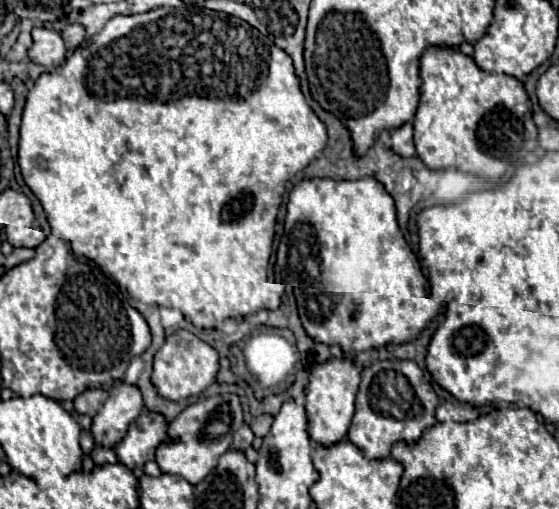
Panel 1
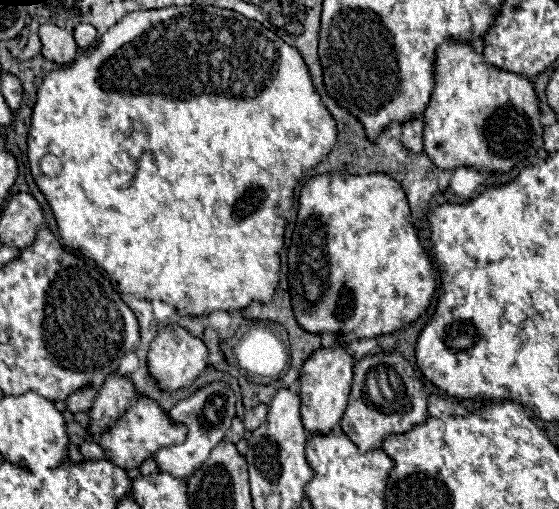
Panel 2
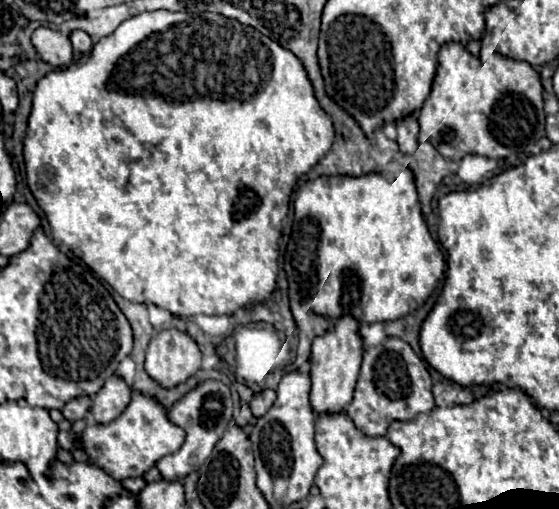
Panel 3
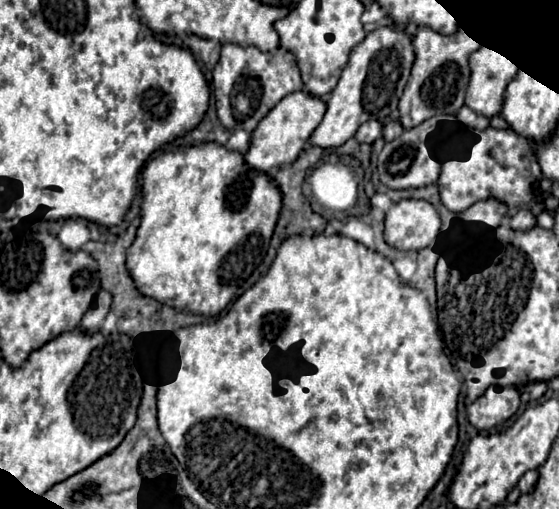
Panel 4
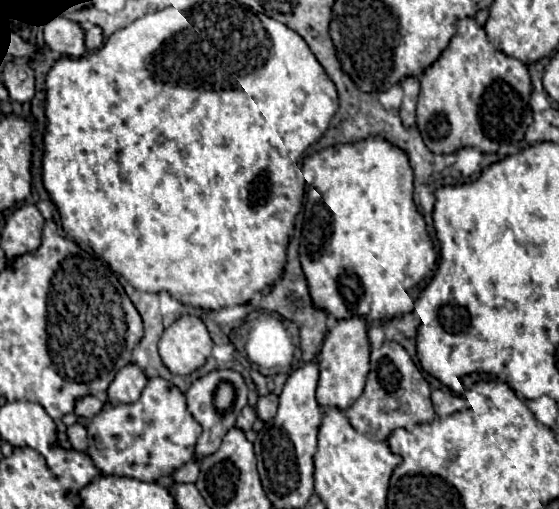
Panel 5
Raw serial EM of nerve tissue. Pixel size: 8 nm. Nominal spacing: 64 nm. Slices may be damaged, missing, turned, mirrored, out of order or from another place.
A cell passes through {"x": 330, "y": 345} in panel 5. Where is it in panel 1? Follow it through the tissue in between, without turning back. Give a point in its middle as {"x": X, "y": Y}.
{"x": 331, "y": 398}

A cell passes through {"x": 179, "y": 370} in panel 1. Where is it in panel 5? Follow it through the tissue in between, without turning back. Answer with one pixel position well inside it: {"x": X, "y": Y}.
{"x": 185, "y": 346}

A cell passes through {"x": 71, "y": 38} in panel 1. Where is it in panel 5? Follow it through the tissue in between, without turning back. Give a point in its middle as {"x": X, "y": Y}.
{"x": 94, "y": 38}

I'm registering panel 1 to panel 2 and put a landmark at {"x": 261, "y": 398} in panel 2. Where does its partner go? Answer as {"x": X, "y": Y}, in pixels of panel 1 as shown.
{"x": 270, "y": 400}

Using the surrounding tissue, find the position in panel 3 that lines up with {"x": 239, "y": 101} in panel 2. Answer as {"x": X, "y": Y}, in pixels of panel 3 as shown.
{"x": 234, "y": 109}

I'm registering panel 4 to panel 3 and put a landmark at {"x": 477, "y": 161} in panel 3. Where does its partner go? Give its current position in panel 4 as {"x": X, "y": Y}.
{"x": 69, "y": 238}

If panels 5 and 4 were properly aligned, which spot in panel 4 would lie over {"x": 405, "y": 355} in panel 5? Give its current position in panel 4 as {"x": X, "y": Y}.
{"x": 218, "y": 115}

